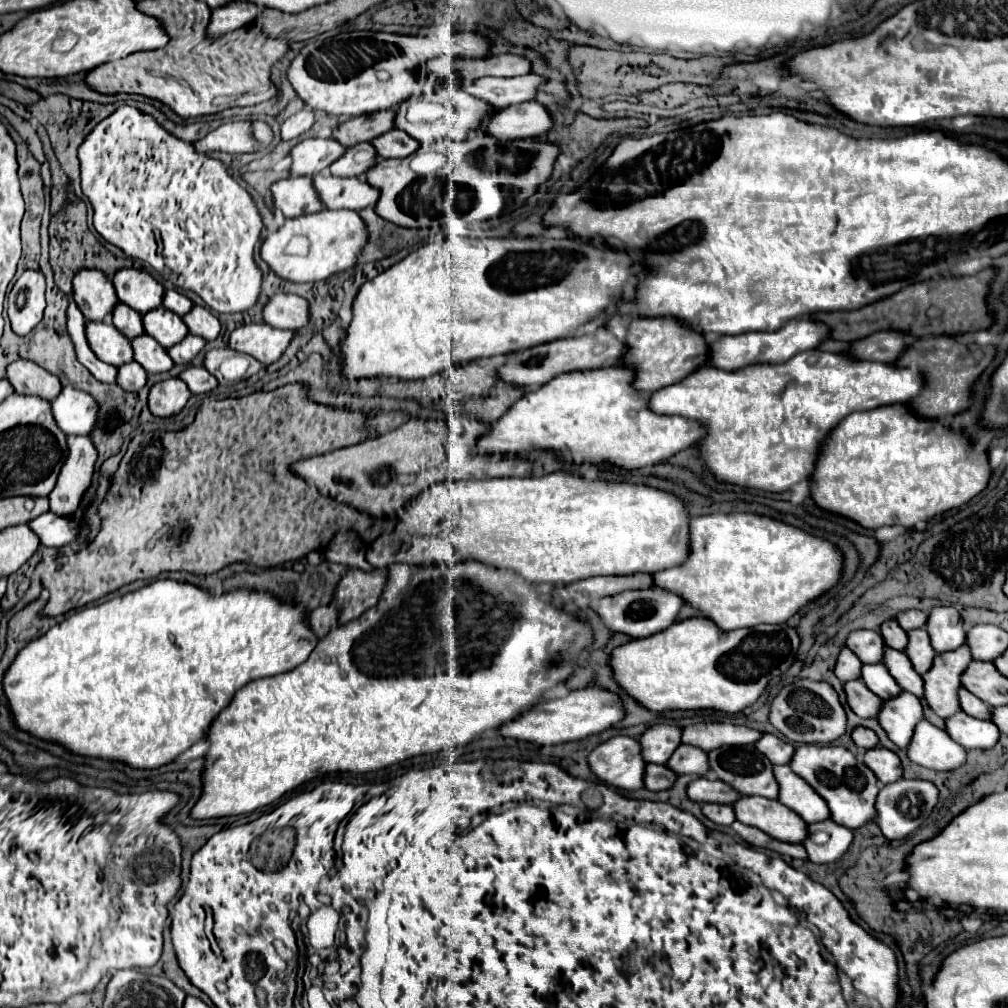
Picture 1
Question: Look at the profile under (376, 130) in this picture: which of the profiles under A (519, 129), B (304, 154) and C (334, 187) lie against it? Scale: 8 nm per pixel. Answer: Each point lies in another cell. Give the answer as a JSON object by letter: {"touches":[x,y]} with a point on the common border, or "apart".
{"A":"apart","B":{"touches":[339,141]},"C":"apart"}

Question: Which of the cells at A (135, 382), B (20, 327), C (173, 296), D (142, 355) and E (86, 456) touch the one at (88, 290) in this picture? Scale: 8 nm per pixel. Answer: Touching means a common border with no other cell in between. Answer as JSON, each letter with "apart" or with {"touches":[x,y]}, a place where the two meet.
{"A":"apart","B":"apart","C":"apart","D":"apart","E":"apart"}

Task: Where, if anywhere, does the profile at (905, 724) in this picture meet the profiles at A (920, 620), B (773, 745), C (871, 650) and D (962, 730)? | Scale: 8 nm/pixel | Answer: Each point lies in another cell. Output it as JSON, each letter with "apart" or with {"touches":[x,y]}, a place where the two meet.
{"A":"apart","B":"apart","C":"apart","D":"apart"}

